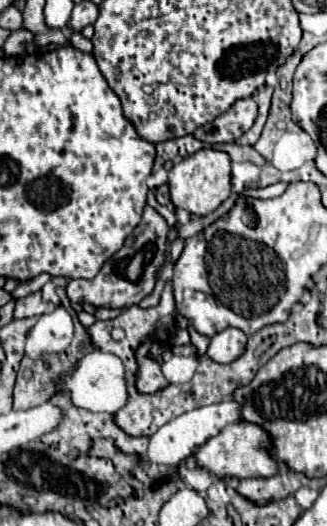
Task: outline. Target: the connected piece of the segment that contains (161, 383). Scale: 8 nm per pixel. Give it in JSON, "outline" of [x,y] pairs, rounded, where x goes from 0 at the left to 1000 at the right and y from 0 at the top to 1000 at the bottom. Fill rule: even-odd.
{"outline":[[[446,656],[422,660],[422,724],[416,736],[428,747],[471,747],[514,736],[508,717],[489,705],[489,690],[446,675]]]}

